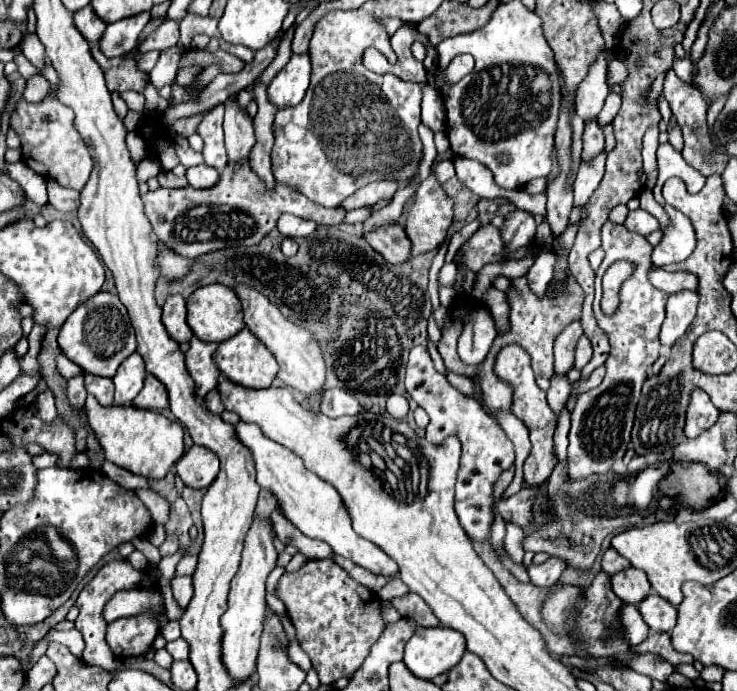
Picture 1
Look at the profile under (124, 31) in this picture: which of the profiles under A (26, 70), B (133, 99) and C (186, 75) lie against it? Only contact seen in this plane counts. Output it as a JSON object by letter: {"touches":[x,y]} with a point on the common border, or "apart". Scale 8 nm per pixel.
{"A":"apart","B":"apart","C":"apart"}

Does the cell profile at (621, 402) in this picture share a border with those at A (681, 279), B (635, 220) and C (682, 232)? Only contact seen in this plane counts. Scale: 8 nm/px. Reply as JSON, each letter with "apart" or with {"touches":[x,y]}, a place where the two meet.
{"A":{"touches":[654,285]},"B":{"touches":[633,231]},"C":{"touches":[651,256]}}

